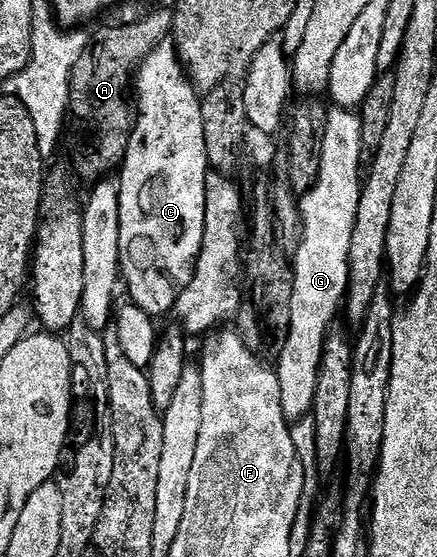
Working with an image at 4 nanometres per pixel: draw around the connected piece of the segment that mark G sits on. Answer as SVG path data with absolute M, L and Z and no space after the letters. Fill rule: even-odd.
M336 106L328 109L323 134L323 162L319 166L319 178L315 186L304 193L299 200L301 227L297 244L297 257L292 257L293 293L289 307L289 333L287 346L275 362L279 378L279 394L283 402L285 419L296 422L308 416L313 410L315 382L319 382L319 366L325 353L325 335L338 319L345 292L349 288L349 255L351 254L351 234L355 230L355 213L359 210L359 198L363 183L363 164L361 168L361 118L356 111Z

